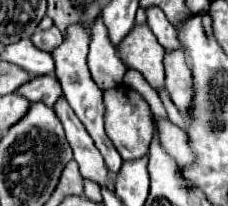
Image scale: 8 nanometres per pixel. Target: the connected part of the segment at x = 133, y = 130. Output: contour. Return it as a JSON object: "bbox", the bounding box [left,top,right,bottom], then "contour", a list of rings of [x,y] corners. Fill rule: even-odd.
{"bbox":[105,87,153,161],"contour":[[[117,87],[113,91],[105,91],[105,131],[109,139],[113,141],[115,149],[123,157],[123,161],[139,159],[147,155],[151,137],[153,137],[153,123],[151,123],[151,111],[149,105],[143,101],[143,97],[127,87]]]}

